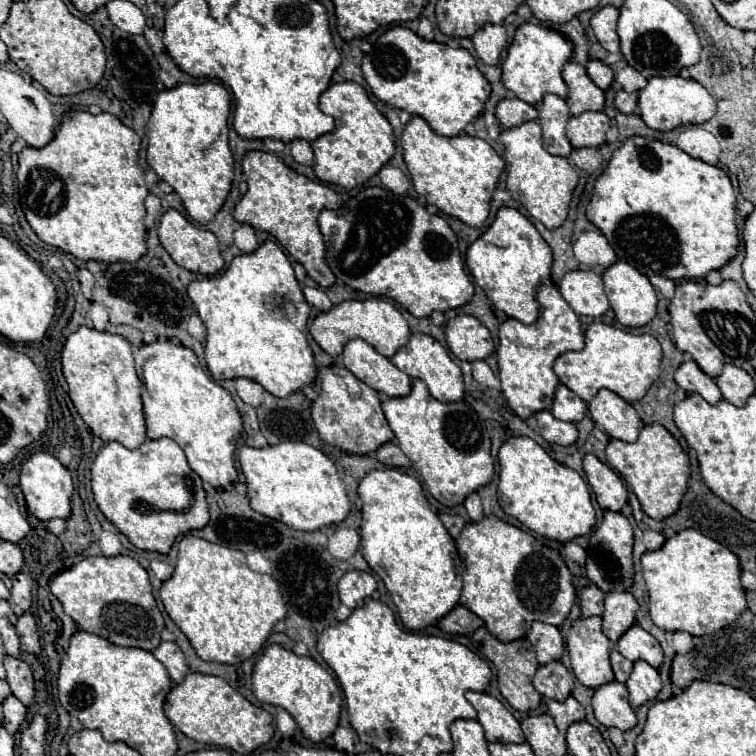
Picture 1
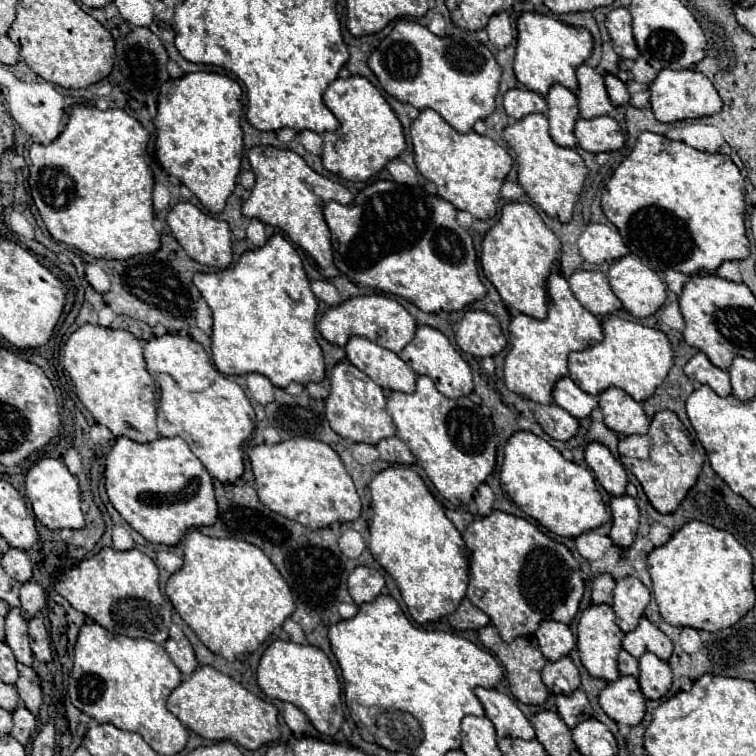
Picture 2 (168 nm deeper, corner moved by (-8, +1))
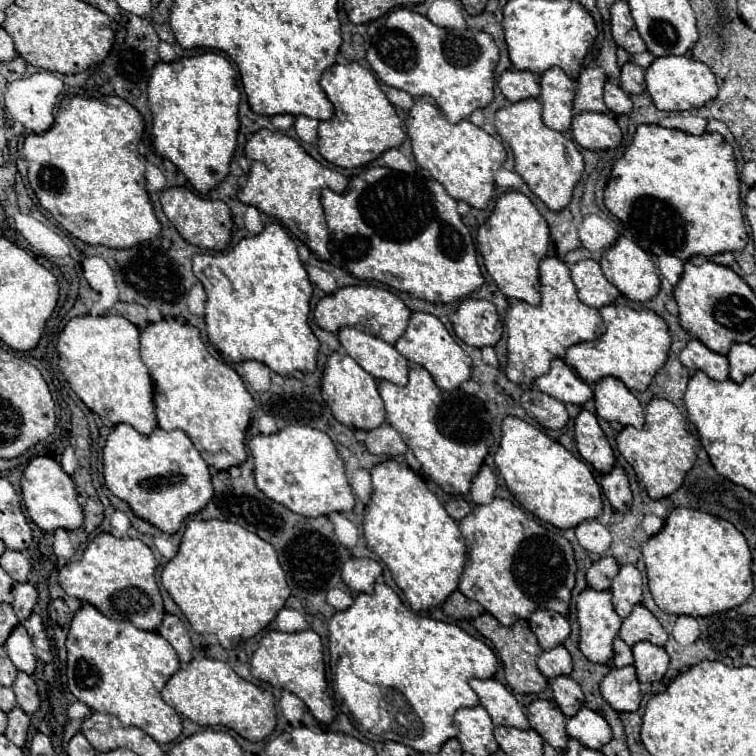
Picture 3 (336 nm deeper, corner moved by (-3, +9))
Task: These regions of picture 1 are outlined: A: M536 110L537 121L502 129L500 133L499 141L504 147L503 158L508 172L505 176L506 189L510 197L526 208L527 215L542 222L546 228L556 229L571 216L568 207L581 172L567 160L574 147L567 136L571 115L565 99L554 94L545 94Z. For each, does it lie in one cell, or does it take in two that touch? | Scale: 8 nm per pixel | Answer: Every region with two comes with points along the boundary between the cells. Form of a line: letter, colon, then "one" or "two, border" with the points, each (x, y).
A: two, border (537, 121), (541, 130), (542, 146), (549, 153), (566, 158)

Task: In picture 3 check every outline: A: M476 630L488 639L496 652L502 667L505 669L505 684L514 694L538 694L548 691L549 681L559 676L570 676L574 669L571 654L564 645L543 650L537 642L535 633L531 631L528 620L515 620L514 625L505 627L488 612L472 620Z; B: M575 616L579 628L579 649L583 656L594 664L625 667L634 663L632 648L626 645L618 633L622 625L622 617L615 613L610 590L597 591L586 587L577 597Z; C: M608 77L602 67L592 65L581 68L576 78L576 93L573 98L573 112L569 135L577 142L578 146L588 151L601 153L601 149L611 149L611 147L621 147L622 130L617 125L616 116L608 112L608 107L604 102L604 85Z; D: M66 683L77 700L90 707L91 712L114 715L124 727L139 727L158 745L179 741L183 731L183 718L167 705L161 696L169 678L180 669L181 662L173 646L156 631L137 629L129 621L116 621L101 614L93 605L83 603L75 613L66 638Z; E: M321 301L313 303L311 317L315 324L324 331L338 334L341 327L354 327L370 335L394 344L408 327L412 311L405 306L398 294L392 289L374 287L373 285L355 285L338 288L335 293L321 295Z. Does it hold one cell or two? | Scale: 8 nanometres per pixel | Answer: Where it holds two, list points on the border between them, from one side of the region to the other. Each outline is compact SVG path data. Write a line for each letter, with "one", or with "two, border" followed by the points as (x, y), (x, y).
A: two, border (543, 650), (535, 663), (538, 670), (548, 681)
B: two, border (617, 635), (613, 640), (611, 664)
C: two, border (607, 112), (585, 110), (574, 114)
D: one
E: one

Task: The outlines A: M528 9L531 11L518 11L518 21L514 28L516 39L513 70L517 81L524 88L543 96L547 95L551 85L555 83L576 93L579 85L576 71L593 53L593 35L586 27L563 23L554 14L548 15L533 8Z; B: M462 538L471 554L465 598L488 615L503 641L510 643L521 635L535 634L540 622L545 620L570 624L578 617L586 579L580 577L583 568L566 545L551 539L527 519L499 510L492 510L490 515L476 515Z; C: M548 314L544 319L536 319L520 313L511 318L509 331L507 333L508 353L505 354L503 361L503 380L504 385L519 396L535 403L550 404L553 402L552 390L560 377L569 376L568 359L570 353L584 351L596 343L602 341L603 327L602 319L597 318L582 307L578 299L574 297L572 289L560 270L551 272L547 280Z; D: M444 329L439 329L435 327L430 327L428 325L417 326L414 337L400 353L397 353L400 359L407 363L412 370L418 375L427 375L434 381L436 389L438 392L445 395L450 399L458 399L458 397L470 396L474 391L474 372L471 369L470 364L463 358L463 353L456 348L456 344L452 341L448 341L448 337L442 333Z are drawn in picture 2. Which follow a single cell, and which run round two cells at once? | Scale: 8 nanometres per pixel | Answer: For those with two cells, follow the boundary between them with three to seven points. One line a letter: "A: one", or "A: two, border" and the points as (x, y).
A: one
B: one
C: one
D: one

